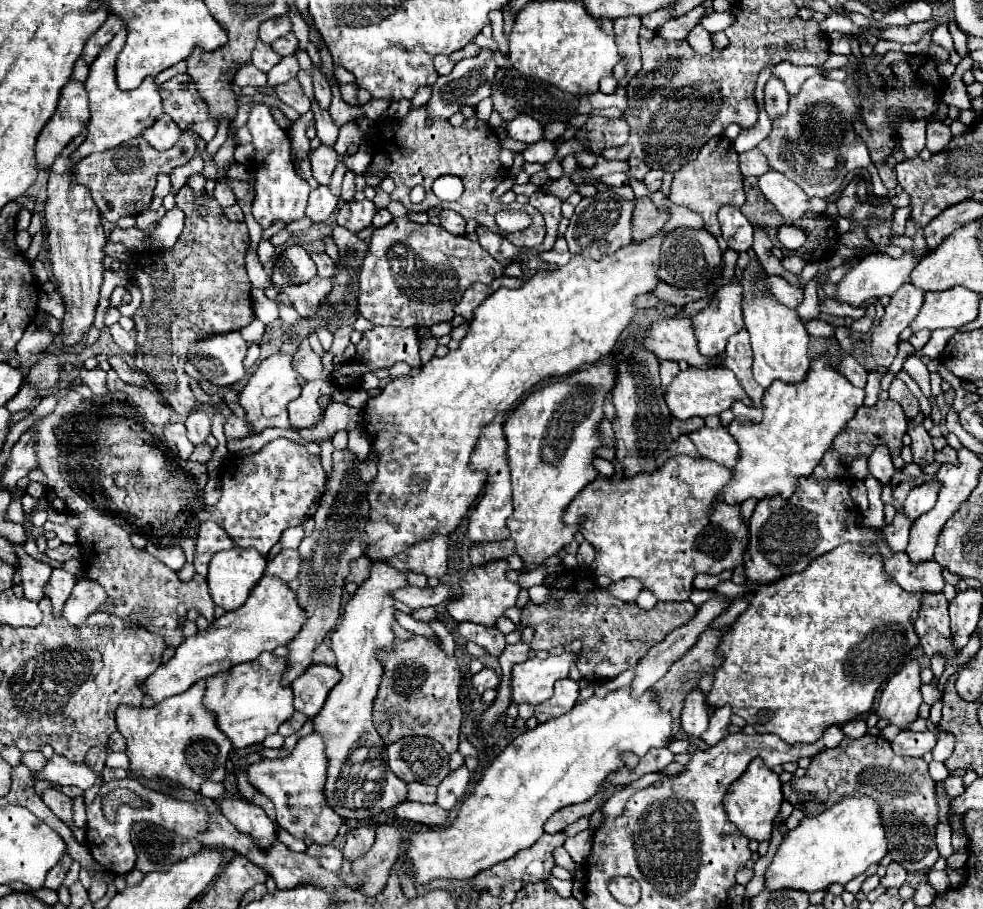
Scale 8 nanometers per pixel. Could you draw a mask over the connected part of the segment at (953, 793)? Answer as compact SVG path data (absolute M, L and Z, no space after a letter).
M950 776L944 780L944 786L946 793L951 799L954 799L965 791L965 785L963 778L958 778L958 776Z

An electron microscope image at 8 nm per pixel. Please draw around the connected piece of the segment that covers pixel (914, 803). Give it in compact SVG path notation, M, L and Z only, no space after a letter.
M866 734L858 740L844 738L838 748L826 750L812 758L802 778L792 778L782 784L784 800L802 810L804 816L816 816L826 808L838 804L846 796L870 796L882 808L882 826L886 830L888 854L908 872L932 868L938 860L936 850L936 824L938 824L938 798L936 782L932 780L928 764L922 758L896 756L890 742L882 736Z

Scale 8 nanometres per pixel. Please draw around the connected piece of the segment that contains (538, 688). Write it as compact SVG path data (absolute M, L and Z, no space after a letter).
M564 652L560 656L548 656L546 660L530 658L512 668L512 702L528 702L532 706L546 702L552 696L552 686L556 680L566 678L574 656Z

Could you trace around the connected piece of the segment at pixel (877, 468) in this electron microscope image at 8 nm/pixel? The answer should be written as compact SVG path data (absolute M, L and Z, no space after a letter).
M878 446L872 456L868 458L868 470L870 474L880 482L880 484L890 484L896 468L892 464L892 458L890 458L890 452L888 448L882 448Z

